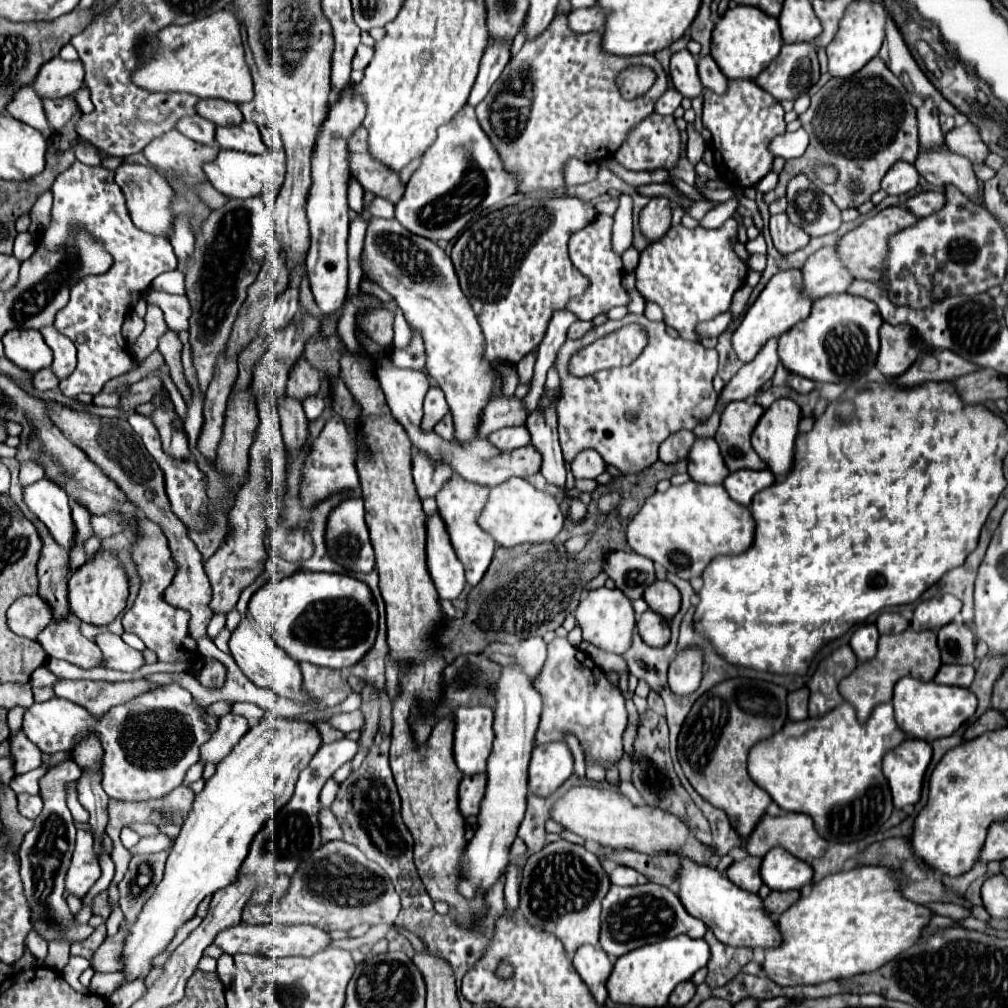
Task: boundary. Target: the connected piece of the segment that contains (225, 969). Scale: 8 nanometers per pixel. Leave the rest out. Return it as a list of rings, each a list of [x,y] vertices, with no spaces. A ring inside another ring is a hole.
[[[222,955],[220,959],[218,959],[218,969],[216,969],[216,975],[220,977],[220,981],[228,987],[230,985],[230,981],[232,981],[232,971],[234,971],[234,961],[232,961],[232,957],[230,955]]]

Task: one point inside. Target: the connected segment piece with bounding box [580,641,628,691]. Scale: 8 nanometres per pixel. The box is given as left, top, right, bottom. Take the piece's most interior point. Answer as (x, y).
(610, 663)

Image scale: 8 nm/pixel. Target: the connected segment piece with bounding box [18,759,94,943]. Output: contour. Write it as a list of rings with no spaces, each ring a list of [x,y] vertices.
[[[66,759],[64,763],[52,767],[48,775],[40,781],[40,795],[44,799],[42,813],[34,819],[34,827],[24,835],[24,841],[20,845],[20,879],[24,885],[24,895],[28,899],[30,911],[32,911],[32,929],[44,939],[44,941],[68,941],[78,943],[92,935],[90,925],[82,925],[72,917],[72,911],[66,905],[64,899],[64,877],[70,867],[72,851],[74,851],[74,837],[76,827],[72,821],[72,815],[66,807],[66,783],[78,781],[82,775],[76,761]]]

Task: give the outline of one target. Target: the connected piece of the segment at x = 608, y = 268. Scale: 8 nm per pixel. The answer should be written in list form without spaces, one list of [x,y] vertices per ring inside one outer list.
[[[598,215],[592,225],[580,229],[570,239],[570,259],[590,279],[590,287],[584,295],[574,297],[566,309],[576,313],[578,319],[584,319],[584,321],[590,321],[600,313],[608,313],[612,307],[630,303],[630,295],[620,285],[624,275],[622,259],[612,251],[612,223],[614,223],[612,217]]]

